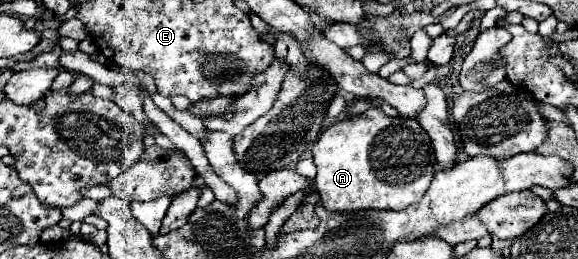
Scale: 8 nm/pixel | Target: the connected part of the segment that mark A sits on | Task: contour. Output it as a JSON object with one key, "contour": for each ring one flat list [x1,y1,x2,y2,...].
{"contour":[[379,107,321,133,313,147,313,161,317,165,315,189,329,211,401,211,419,203,435,175,435,153,423,127,415,119,387,117]]}

